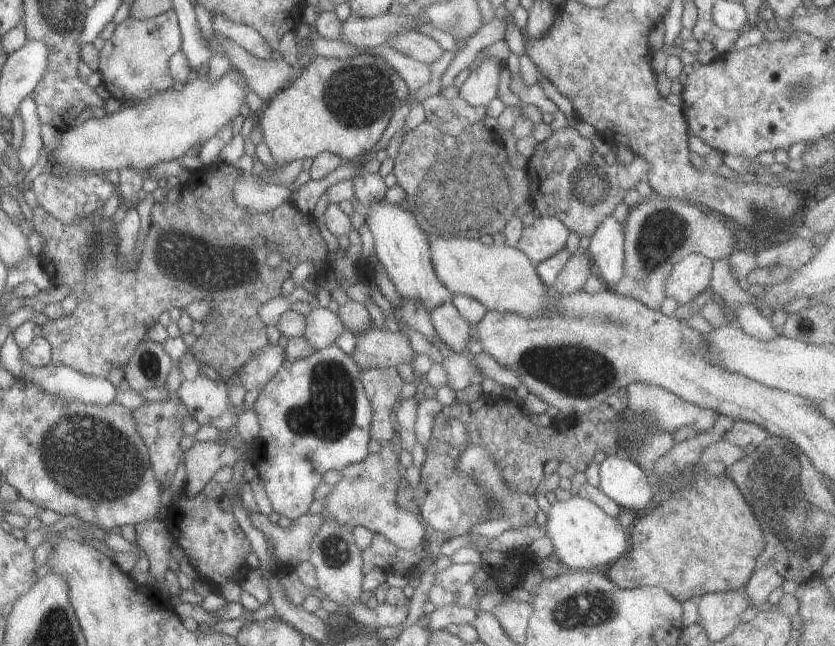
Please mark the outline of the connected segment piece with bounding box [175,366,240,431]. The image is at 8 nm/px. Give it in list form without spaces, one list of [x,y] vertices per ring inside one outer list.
[[[187,366],[175,392],[187,414],[199,426],[210,424],[219,431],[225,431],[235,424],[240,409],[227,402],[227,385],[230,382],[210,380],[203,372]]]

